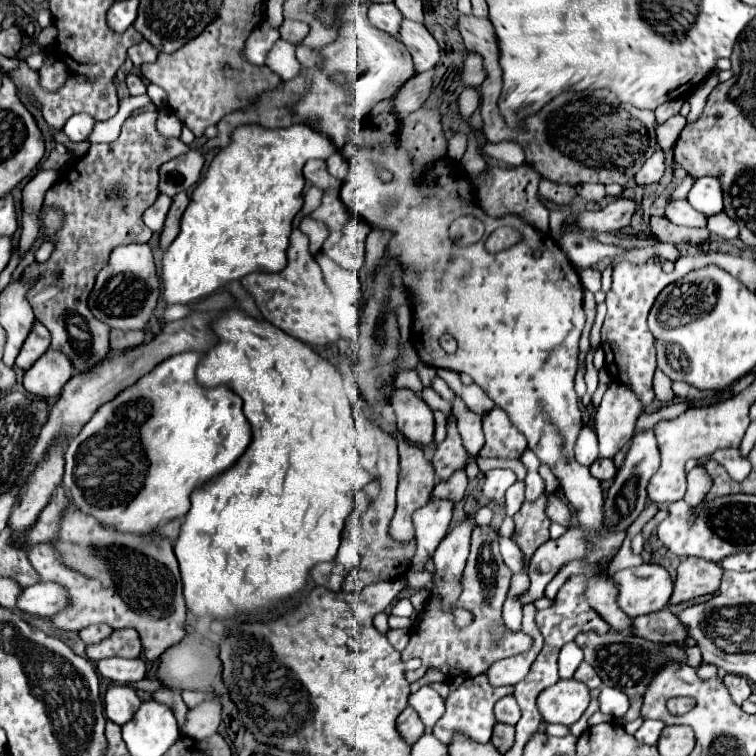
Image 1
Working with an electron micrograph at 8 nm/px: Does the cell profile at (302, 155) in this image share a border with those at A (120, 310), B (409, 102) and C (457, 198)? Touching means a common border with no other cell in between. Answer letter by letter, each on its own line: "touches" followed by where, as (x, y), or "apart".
A: touches (161, 286)
B: apart
C: touches (322, 136)

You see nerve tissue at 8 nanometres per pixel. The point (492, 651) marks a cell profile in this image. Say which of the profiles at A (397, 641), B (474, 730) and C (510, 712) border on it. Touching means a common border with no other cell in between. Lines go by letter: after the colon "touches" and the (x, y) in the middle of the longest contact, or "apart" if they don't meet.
A: touches (408, 640)
B: touches (474, 675)
C: apart

